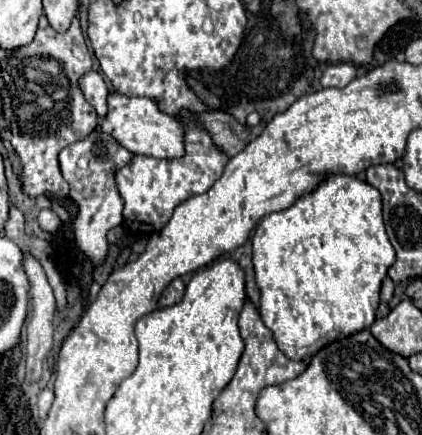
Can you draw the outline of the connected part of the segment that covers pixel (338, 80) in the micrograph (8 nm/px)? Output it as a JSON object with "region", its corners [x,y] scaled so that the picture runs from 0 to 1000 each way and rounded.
{"region":[[[796,145],[777,149],[758,191],[768,200],[815,200],[844,177],[844,154],[834,145]]]}

